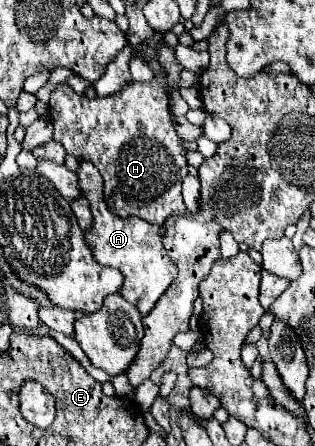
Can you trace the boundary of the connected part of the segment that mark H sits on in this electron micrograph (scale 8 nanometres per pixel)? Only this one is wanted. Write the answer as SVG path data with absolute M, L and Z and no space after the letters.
M155 33L155 37L145 43L159 51L159 63L165 67L167 79L155 75L149 83L133 81L121 91L97 99L77 95L67 83L61 83L51 93L49 117L53 139L59 141L69 155L87 159L99 169L105 181L105 201L111 205L111 211L119 213L119 217L133 215L153 223L163 235L167 217L187 213L181 183L189 175L189 165L183 139L177 135L169 111L169 95L173 89L179 89L181 65L173 49L163 45L161 39L163 35Z

